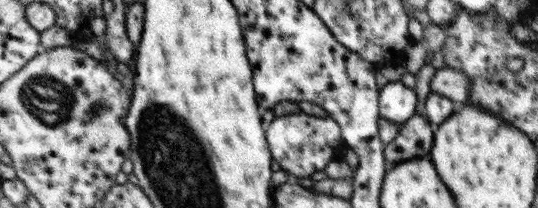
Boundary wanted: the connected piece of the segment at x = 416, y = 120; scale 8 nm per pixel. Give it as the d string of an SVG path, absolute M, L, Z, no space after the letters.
M416 111L413 117L400 125L396 138L384 147L387 167L417 158L430 159L433 140L433 125Z

